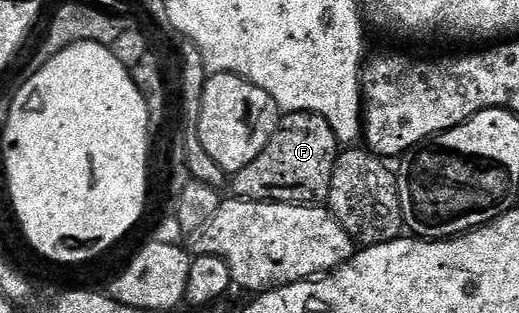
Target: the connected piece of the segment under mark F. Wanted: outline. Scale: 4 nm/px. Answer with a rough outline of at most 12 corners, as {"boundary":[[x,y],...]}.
{"boundary":[[316,113],[279,118],[236,198],[326,202],[341,152]]}

